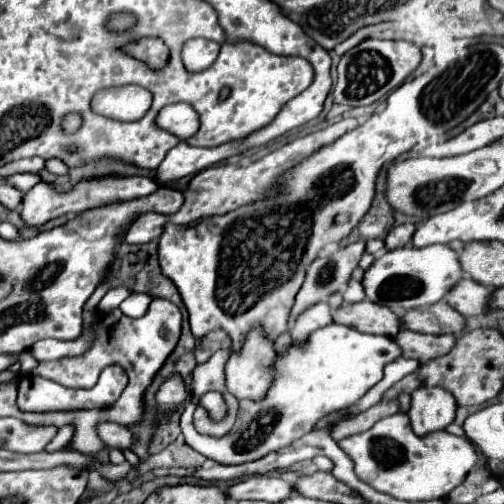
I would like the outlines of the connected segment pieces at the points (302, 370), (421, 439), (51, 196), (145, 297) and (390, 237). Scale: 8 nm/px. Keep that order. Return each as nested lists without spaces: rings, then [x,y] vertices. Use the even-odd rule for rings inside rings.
[[[329,324],[311,332],[301,346],[293,344],[285,354],[275,356],[274,380],[266,396],[261,400],[239,400],[239,420],[227,438],[203,436],[191,428],[191,416],[197,408],[193,400],[187,402],[181,414],[181,432],[195,452],[219,464],[243,464],[257,460],[269,452],[289,446],[289,442],[313,430],[323,416],[353,406],[383,378],[383,368],[399,356],[401,348],[391,336],[365,334],[343,324]]]
[[[399,412],[381,418],[365,434],[355,434],[339,442],[355,462],[355,474],[371,488],[391,494],[399,500],[437,500],[447,498],[463,480],[477,468],[485,466],[485,456],[461,436],[453,436],[447,430],[417,436],[411,430],[409,416]]]
[[[99,176],[99,178],[83,178],[79,180],[69,192],[57,192],[53,184],[49,182],[39,182],[35,184],[29,192],[23,194],[23,208],[21,216],[27,224],[39,226],[45,224],[51,218],[57,218],[61,214],[79,214],[81,210],[89,210],[93,206],[103,206],[105,202],[119,202],[119,200],[131,200],[139,196],[147,196],[157,188],[155,180],[145,178],[145,176]]]
[[[133,292],[119,308],[123,310],[123,314],[127,314],[129,318],[141,318],[145,316],[149,304],[151,304],[151,296],[149,294],[139,294],[139,292]]]
[[[401,224],[401,226],[393,226],[385,238],[385,248],[397,248],[397,246],[405,246],[411,242],[413,232],[415,232],[415,224]]]

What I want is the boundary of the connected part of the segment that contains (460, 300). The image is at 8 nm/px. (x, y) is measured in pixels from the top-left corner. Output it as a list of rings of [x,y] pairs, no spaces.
[[[461,280],[447,292],[445,302],[463,316],[475,316],[489,310],[487,298],[489,298],[489,290],[485,286],[473,280]]]

